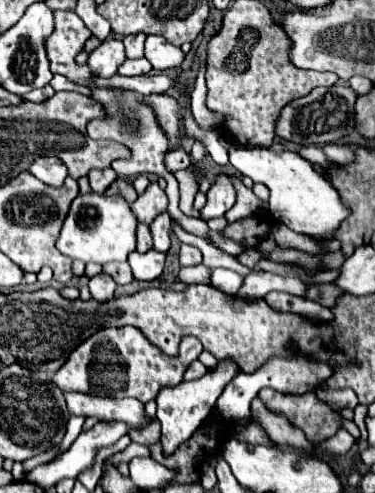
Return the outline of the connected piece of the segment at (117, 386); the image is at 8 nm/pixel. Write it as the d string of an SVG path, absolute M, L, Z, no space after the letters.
M103 328L71 352L67 362L55 372L53 382L63 392L83 392L101 398L137 398L145 404L153 400L161 388L177 386L187 364L197 360L201 350L203 346L197 338L183 336L177 356L167 356L153 346L139 328Z

